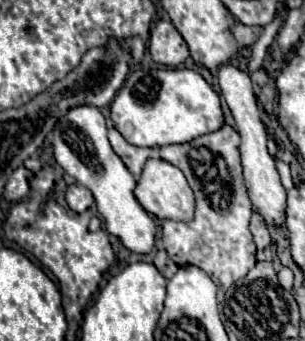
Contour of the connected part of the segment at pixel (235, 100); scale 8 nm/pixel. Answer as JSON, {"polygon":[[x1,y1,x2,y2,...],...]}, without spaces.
{"polygon":[[227,62,223,66,219,66,219,86,221,86,221,94,235,118,237,124,237,132,241,136,241,164,243,164,243,176,245,176,245,186,249,190,249,198,253,202,253,208,257,212,261,212,263,220,267,226,275,228,277,232,281,232,281,228,285,226,285,208,287,208,287,192,279,182,279,174,275,168,275,160,269,156,267,152,267,132,261,120,261,112,259,112,259,104,249,80,249,74,245,70,241,70,239,66]]}

